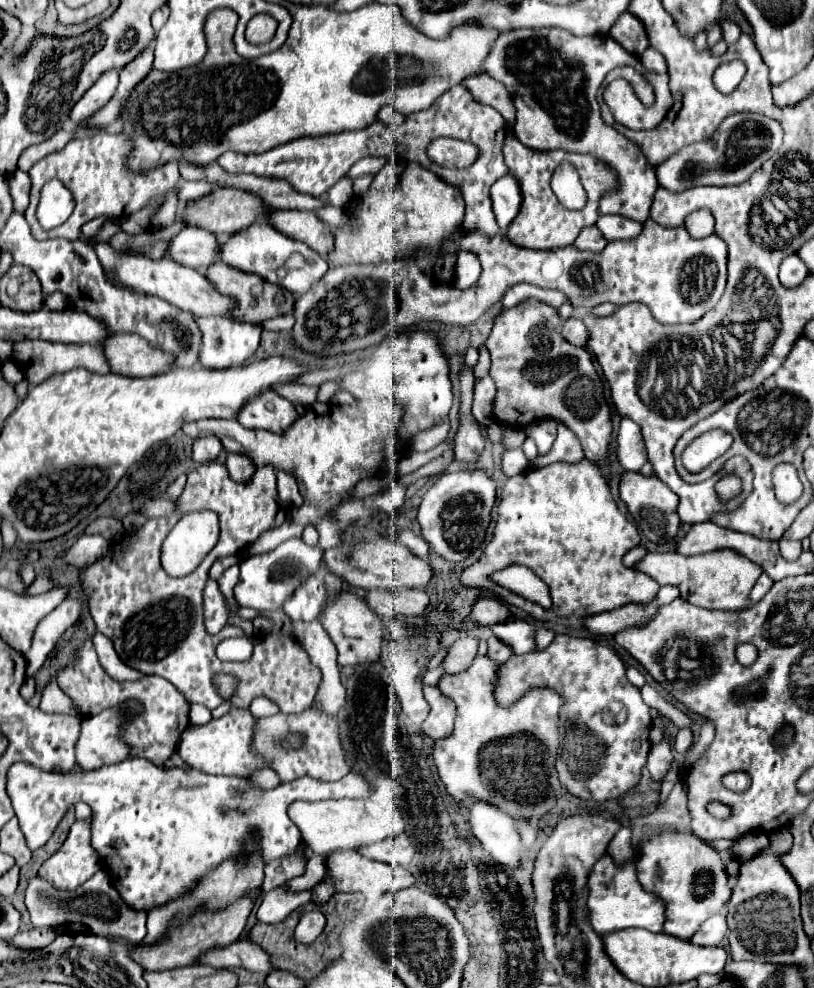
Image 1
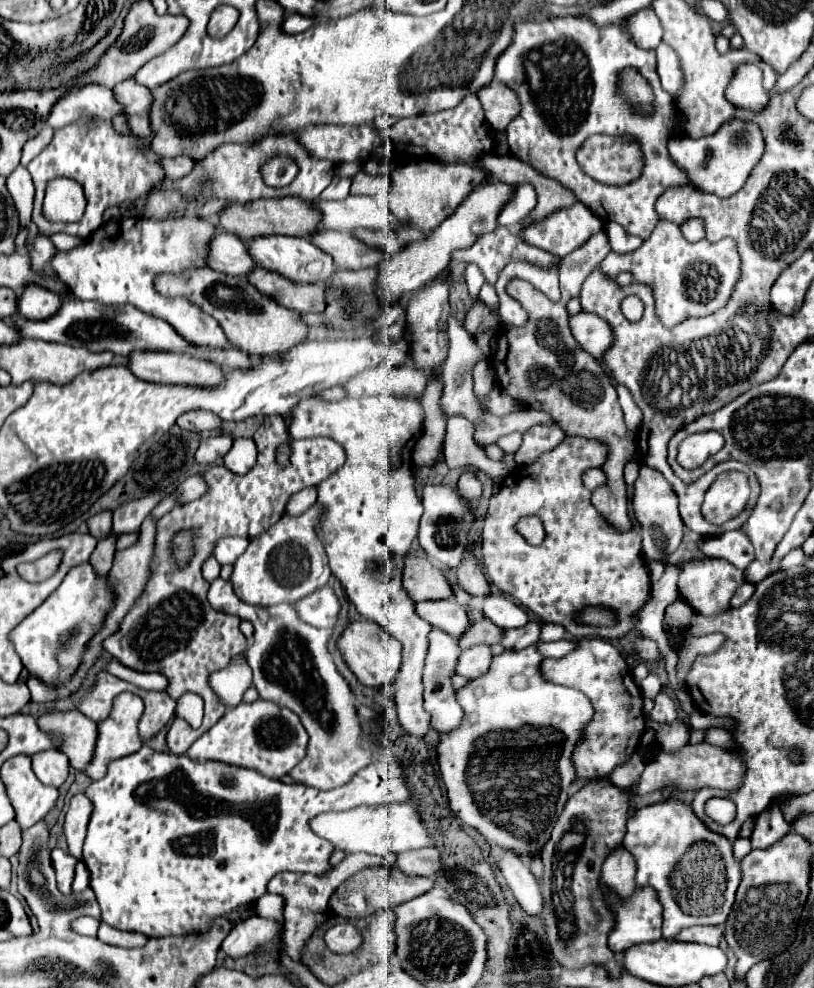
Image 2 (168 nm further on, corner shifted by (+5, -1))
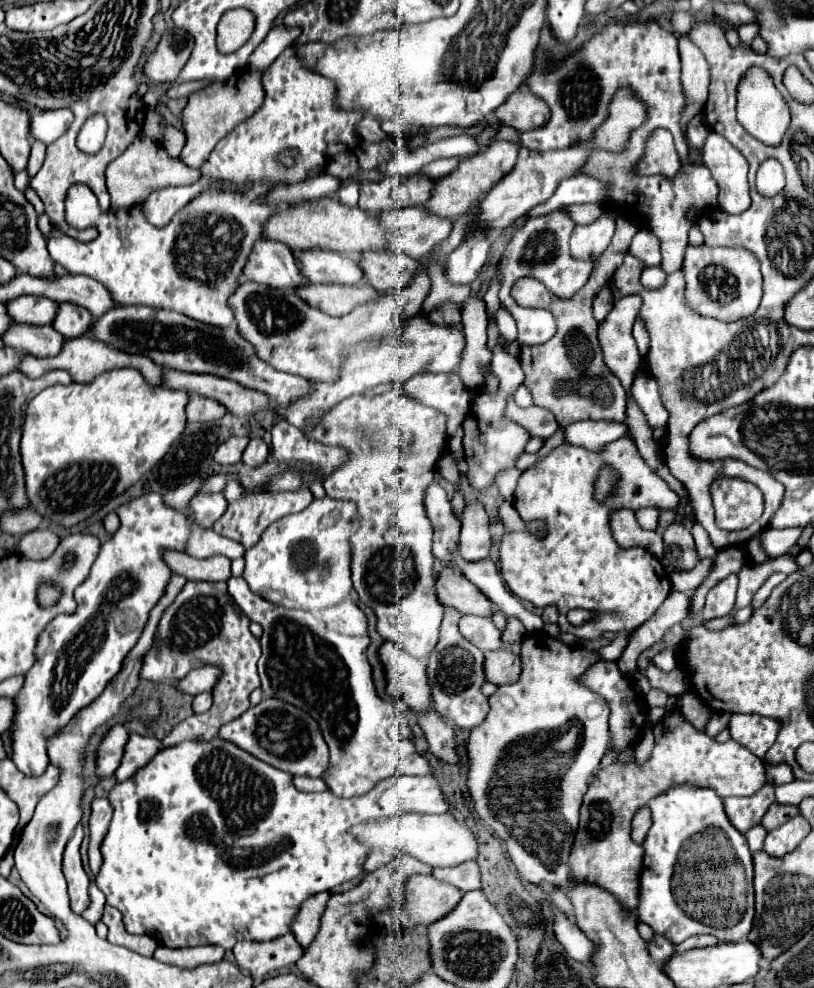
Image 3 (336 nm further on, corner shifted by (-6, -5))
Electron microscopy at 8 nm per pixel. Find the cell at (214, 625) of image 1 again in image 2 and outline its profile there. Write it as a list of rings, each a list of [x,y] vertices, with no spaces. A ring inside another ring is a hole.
[[[216,577],[212,581],[210,591],[208,591],[208,601],[214,605],[214,609],[218,609],[222,613],[234,613],[240,619],[252,621],[254,631],[256,631],[256,647],[254,647],[254,655],[246,657],[246,663],[254,671],[252,683],[254,683],[256,691],[260,693],[262,699],[274,701],[274,703],[294,711],[310,735],[306,757],[290,771],[290,775],[294,777],[296,783],[310,785],[316,789],[336,789],[340,785],[346,785],[360,769],[364,769],[366,765],[370,765],[374,761],[372,753],[364,751],[360,747],[362,727],[356,719],[354,693],[350,691],[350,685],[346,683],[346,679],[338,673],[338,669],[332,661],[332,655],[328,651],[328,641],[332,637],[332,629],[318,629],[318,627],[306,625],[298,617],[296,609],[288,603],[280,603],[280,605],[272,605],[272,607],[248,605],[242,599],[238,599],[238,595],[232,589],[232,583],[224,581],[220,577]]]

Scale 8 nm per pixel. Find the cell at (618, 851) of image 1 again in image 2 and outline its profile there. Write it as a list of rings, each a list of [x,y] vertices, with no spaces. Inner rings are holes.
[[[618,847],[614,853],[610,853],[610,859],[604,861],[602,883],[608,885],[622,901],[630,899],[636,889],[634,875],[636,875],[636,861],[634,857],[630,857],[630,853],[626,853],[624,847]]]

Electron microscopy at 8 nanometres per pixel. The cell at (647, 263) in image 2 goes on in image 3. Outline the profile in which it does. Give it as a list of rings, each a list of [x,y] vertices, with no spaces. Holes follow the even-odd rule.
[[[687,245],[683,275],[687,305],[703,317],[715,317],[719,321],[739,321],[749,317],[761,301],[759,261],[747,249]]]

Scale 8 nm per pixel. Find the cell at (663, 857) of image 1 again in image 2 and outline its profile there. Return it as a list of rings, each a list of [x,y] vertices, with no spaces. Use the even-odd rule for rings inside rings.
[[[666,797],[658,803],[640,807],[634,817],[628,819],[628,831],[624,837],[624,847],[634,855],[638,871],[636,885],[652,887],[662,903],[662,937],[674,939],[682,929],[694,925],[724,925],[728,913],[734,905],[734,895],[740,885],[740,861],[732,855],[732,841],[706,829],[706,825],[696,817],[692,805],[686,805],[678,797]]]

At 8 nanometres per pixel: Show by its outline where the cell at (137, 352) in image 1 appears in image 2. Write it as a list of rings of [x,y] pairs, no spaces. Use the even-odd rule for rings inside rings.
[[[134,351],[130,355],[132,373],[148,383],[162,385],[192,385],[192,387],[218,387],[224,381],[224,373],[210,361],[186,357],[180,353],[156,353]]]

